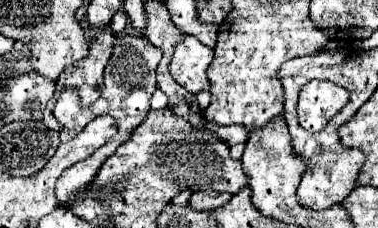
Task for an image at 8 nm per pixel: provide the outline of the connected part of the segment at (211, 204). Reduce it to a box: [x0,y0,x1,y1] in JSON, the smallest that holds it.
[189,192,231,210]

